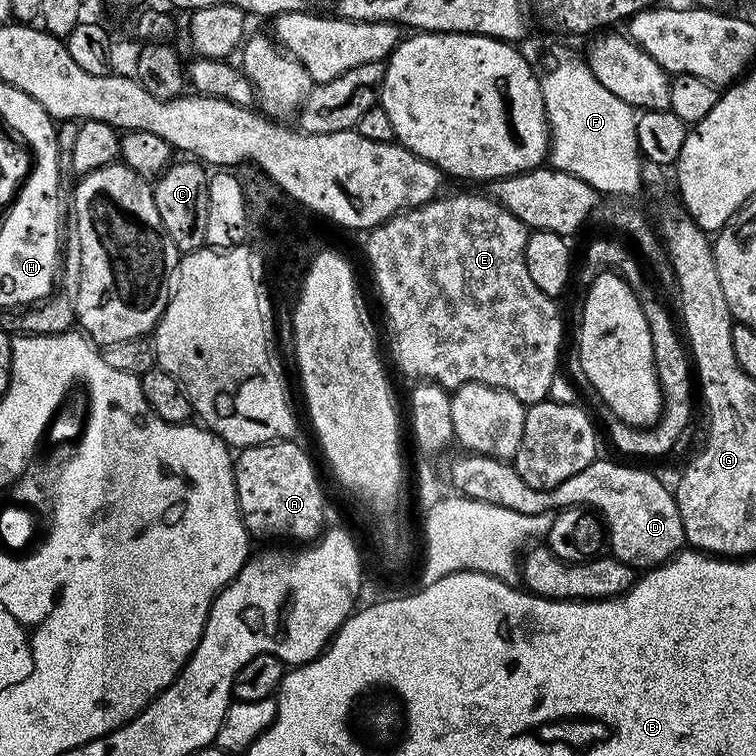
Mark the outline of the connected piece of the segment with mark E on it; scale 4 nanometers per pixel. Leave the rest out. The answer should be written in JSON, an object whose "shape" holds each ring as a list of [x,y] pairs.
{"shape":[[[456,192],[453,196],[437,195],[435,200],[431,200],[428,204],[423,204],[420,208],[409,208],[406,212],[400,212],[396,216],[392,216],[385,224],[379,224],[367,233],[368,241],[364,244],[364,252],[368,255],[368,264],[372,267],[372,276],[376,279],[376,288],[380,291],[380,300],[384,303],[384,312],[388,315],[388,320],[392,323],[392,336],[396,339],[396,356],[400,359],[400,368],[408,376],[417,376],[415,379],[420,382],[435,382],[441,384],[443,388],[455,390],[461,388],[463,384],[485,384],[491,388],[501,388],[510,394],[514,394],[514,398],[518,398],[526,406],[538,403],[541,400],[549,399],[552,383],[558,378],[556,367],[560,364],[560,343],[564,340],[564,324],[560,321],[560,312],[556,309],[557,301],[546,295],[538,286],[534,286],[534,278],[530,278],[530,270],[526,266],[526,242],[530,235],[530,229],[510,212],[508,208],[503,208],[497,200],[493,200],[491,195],[484,194],[479,196],[476,192]]]}

